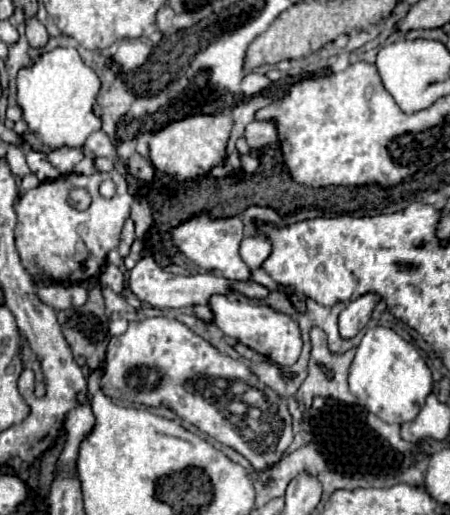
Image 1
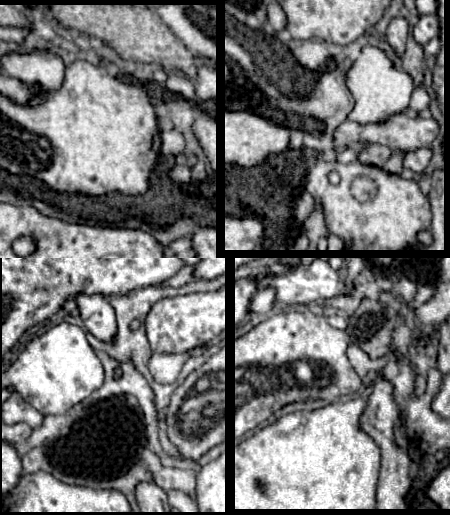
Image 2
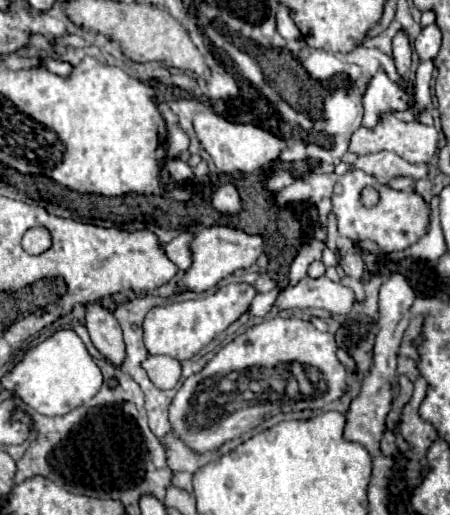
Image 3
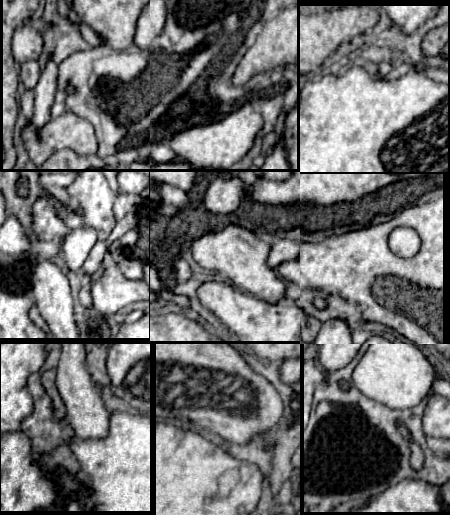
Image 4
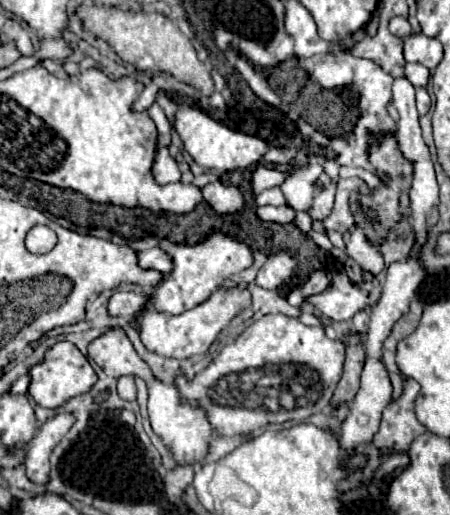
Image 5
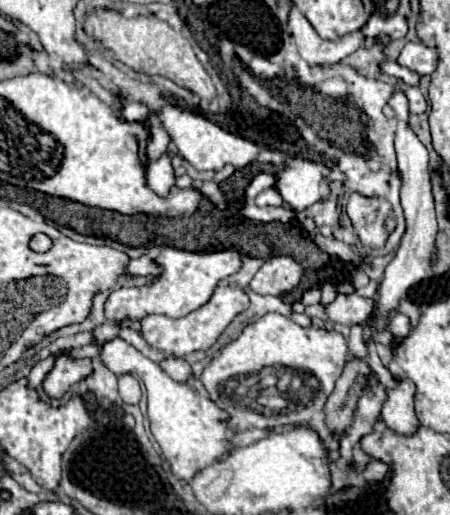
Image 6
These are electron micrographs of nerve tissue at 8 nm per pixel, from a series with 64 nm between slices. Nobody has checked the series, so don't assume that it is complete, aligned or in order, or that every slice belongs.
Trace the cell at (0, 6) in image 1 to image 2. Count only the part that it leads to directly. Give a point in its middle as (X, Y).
(427, 2)

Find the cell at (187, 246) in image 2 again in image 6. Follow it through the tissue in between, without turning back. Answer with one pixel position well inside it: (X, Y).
(140, 267)

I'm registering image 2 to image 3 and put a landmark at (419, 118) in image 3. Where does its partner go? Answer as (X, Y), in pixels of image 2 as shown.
(413, 110)

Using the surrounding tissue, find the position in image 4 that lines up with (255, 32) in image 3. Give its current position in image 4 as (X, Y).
(190, 29)

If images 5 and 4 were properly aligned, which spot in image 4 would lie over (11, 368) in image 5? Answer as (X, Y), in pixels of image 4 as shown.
(441, 364)

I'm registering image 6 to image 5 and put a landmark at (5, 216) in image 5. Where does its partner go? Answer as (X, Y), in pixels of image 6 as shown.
(1, 220)

